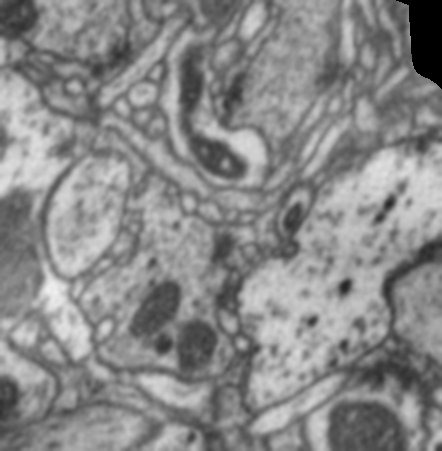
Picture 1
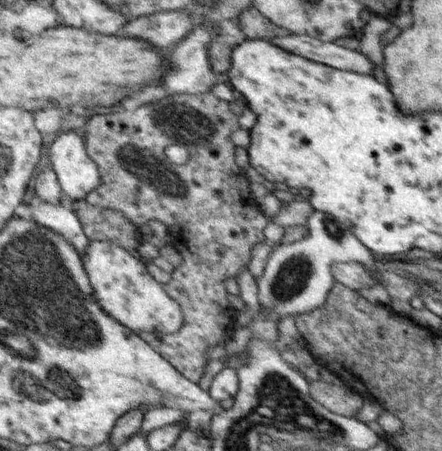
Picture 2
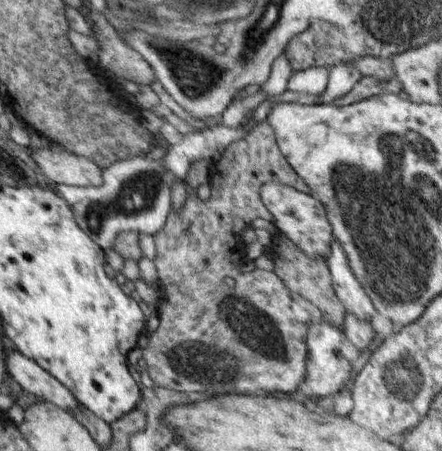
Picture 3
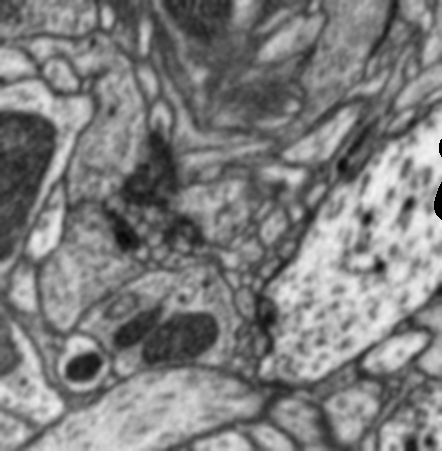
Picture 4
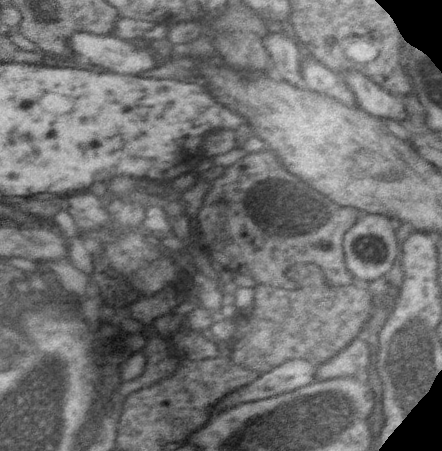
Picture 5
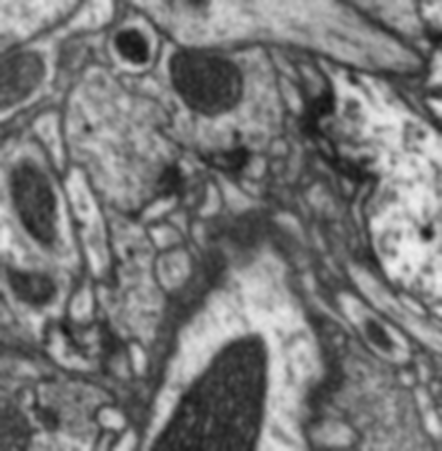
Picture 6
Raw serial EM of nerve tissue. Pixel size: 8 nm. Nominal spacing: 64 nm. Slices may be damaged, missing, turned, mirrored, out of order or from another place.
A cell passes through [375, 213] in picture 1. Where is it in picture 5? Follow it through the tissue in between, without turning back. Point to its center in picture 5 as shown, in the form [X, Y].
[25, 130]

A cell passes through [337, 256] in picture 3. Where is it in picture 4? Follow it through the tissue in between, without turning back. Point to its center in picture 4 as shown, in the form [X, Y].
[42, 236]

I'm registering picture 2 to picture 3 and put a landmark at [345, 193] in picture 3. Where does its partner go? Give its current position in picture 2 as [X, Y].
[91, 326]

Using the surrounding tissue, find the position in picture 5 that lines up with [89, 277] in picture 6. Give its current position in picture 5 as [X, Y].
[216, 425]

